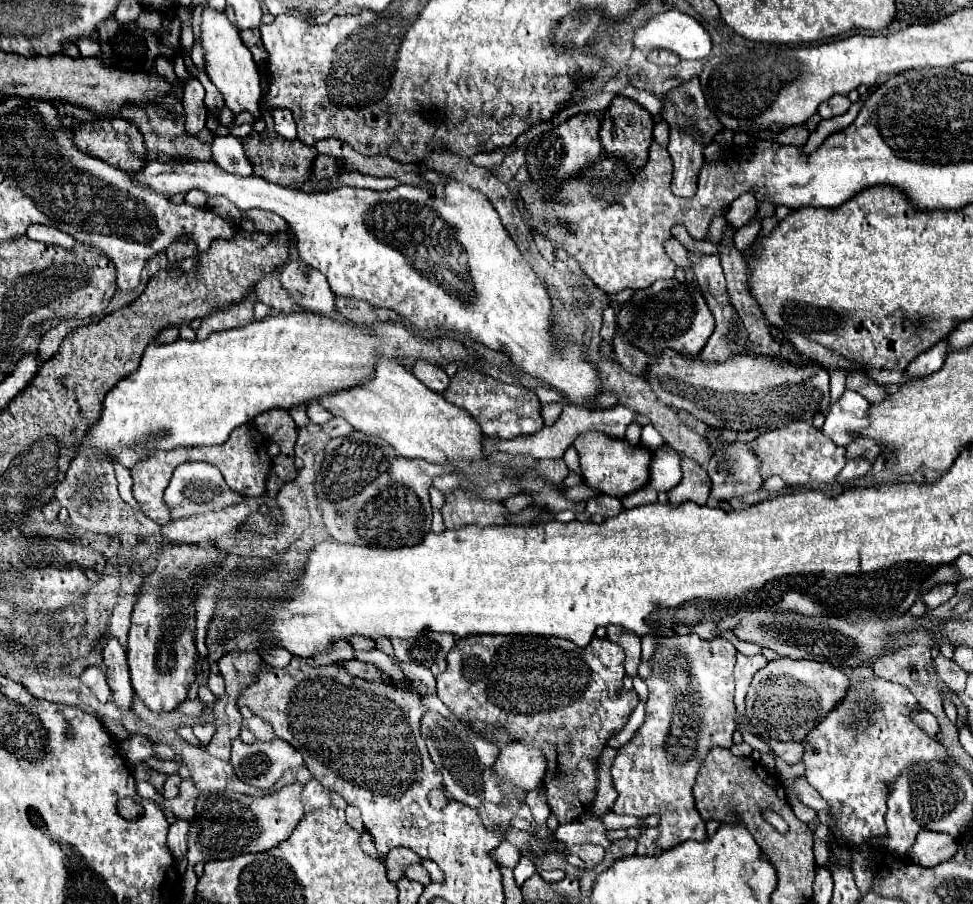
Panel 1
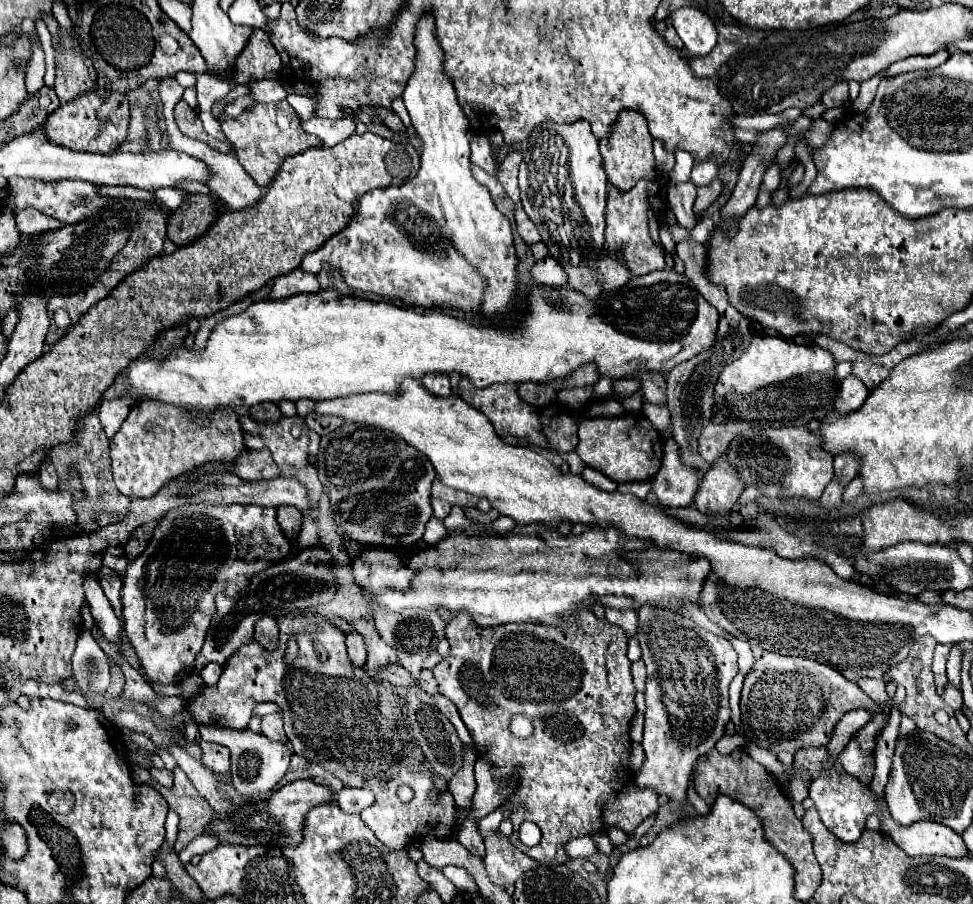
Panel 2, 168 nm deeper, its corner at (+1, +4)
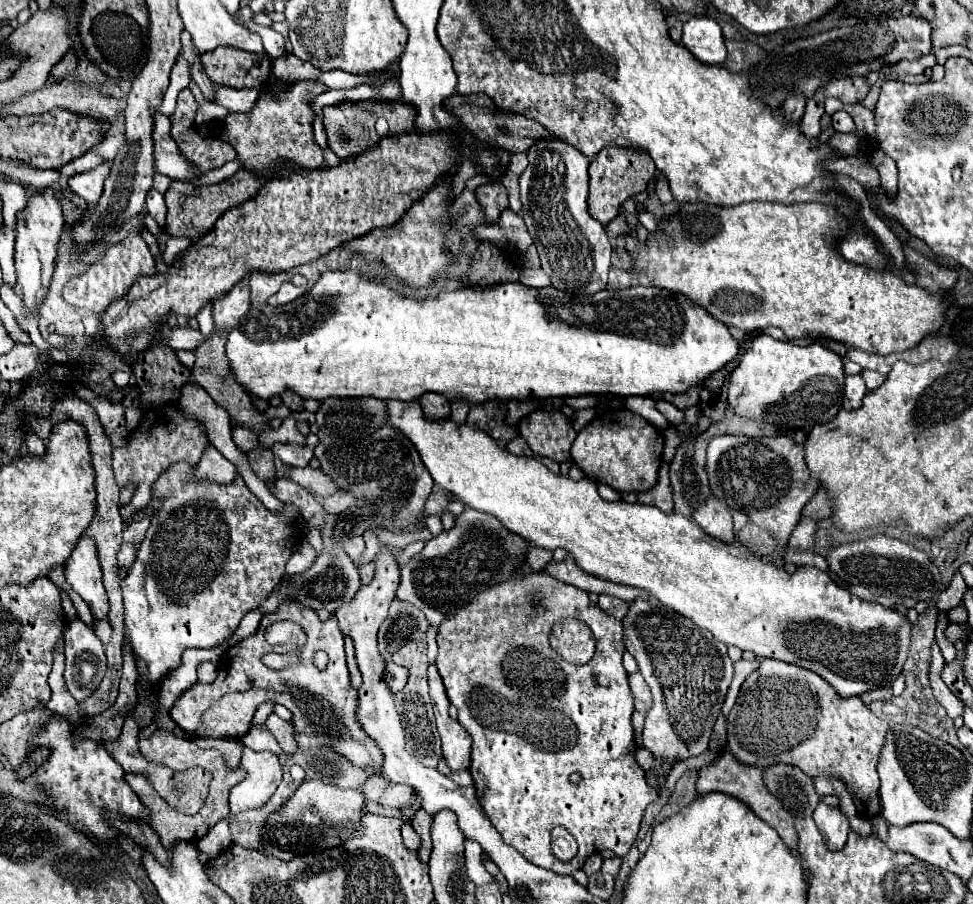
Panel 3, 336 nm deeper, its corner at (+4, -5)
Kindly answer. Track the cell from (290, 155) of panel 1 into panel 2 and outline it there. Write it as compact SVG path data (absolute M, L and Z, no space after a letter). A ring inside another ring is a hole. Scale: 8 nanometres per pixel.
M276 102L276 104L254 104L250 114L242 114L238 118L226 118L222 116L222 130L226 138L234 144L236 156L244 170L256 180L256 182L272 182L276 174L280 172L286 158L296 156L312 146L320 146L320 140L316 136L306 134L300 128L296 112L288 106L288 102Z

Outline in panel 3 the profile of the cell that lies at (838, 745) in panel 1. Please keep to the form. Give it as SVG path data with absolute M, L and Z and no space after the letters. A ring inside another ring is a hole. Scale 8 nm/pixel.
M821 801L817 805L817 811L813 813L813 821L815 821L819 833L823 835L829 851L843 849L851 829L849 829L849 821L845 819L845 815L837 807L829 807Z

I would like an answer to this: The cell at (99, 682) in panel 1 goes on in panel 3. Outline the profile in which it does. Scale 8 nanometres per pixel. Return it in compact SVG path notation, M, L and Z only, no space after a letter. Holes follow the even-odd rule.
M81 619L65 629L65 687L77 699L97 689L105 675L105 649L95 631Z

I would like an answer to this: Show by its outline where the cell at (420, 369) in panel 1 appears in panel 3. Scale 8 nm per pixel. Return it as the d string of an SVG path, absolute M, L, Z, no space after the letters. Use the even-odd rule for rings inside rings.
M423 395L419 399L419 403L421 403L421 409L423 409L425 417L433 419L433 421L447 419L449 413L451 413L449 401L445 397L441 397L441 395Z

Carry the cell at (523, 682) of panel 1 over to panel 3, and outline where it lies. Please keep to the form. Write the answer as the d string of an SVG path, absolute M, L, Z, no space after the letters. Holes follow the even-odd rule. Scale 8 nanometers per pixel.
M525 569L521 575L513 575L511 579L489 587L487 591L483 591L481 595L477 595L469 605L461 607L453 617L445 619L439 625L439 633L437 633L437 645L439 645L439 655L437 655L437 669L443 677L449 701L459 709L459 723L469 731L469 735L473 737L473 747L471 747L471 775L475 781L475 789L477 789L477 799L481 803L481 807L485 809L485 813L489 815L493 827L499 831L501 839L515 847L525 859L529 859L531 863L555 871L559 875L573 875L575 871L579 871L583 867L583 863L587 861L587 857L603 851L603 849L611 849L615 851L619 857L625 857L633 845L633 841L637 839L637 831L639 831L639 823L643 817L643 811L649 803L653 803L657 799L657 791L653 787L647 785L645 781L645 773L643 769L637 765L635 761L635 741L633 741L633 727L631 727L631 715L633 715L633 697L627 685L627 673L623 669L623 627L621 621L609 617L605 611L601 611L599 605L593 605L587 597L587 593L575 585L563 583L559 579L553 579L551 575L543 573L543 571L531 571ZM561 617L577 617L581 621L585 621L591 631L595 633L597 639L597 651L593 655L593 659L587 665L571 665L567 661L561 661L559 655L549 647L549 623L555 623ZM563 825L575 839L579 845L579 853L575 859L571 859L569 863L561 863L559 859L553 857L551 853L551 831L553 827Z

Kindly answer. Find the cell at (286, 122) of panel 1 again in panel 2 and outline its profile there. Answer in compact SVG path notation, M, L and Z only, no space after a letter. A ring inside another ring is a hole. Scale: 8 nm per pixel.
M288 94L286 102L296 110L296 114L300 118L310 118L312 116L312 100L306 96L298 96L298 94Z

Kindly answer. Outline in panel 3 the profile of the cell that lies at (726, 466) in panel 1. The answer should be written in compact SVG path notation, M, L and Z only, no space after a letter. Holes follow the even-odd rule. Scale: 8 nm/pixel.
M713 495L693 513L693 521L711 537L723 541L723 543L733 543L735 533L733 533L733 521L729 509L725 509L725 503L715 499Z

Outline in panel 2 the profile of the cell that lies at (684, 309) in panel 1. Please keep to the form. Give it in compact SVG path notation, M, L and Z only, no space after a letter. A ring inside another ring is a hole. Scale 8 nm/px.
M660 270L660 272L650 272L648 276L634 276L628 280L628 284L624 284L620 290L616 292L608 292L608 296L600 296L596 302L590 302L582 292L576 292L572 288L560 286L560 288L550 288L550 286L538 286L528 294L528 316L524 316L522 326L512 330L496 330L496 328L478 328L466 320L458 320L454 316L446 316L442 312L424 312L424 314L416 314L410 312L406 308L400 308L396 304L390 302L370 302L370 300L358 300L354 296L342 296L336 290L320 290L320 294L296 294L292 298L284 298L284 300L260 300L254 302L252 306L248 306L248 310L244 310L242 314L236 314L232 318L226 318L224 322L216 324L216 328L212 330L206 348L198 350L198 348L174 348L170 352L168 358L164 360L152 360L152 358L136 358L130 362L130 366L126 368L126 390L122 392L122 398L128 398L132 402L140 402L140 400L156 400L156 402L164 402L164 404L172 404L178 406L182 410L186 410L192 418L194 424L198 424L200 428L206 428L212 424L212 414L218 408L250 408L256 406L260 402L282 402L282 400L290 400L290 402L298 402L302 398L310 398L310 400L328 400L328 398L338 398L338 396L350 396L350 394L362 394L362 392L394 392L402 378L412 376L412 378L422 378L428 372L442 372L442 374L450 374L450 372L460 372L464 376L468 376L472 380L474 386L486 388L494 382L548 382L554 378L564 378L566 374L570 374L572 370L576 370L582 364L588 362L596 362L600 374L608 374L612 378L624 378L630 376L636 370L656 370L662 374L668 374L676 364L686 362L688 358L700 354L702 350L708 350L716 338L716 326L718 326L718 314L716 308L710 306L700 294L698 290L686 280L686 276L674 272L674 270Z

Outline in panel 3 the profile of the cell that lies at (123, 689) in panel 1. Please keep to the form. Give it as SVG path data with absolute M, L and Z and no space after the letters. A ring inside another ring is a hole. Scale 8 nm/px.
M83 535L65 563L65 579L71 589L83 597L95 619L105 619L109 611L107 593L103 587L103 573L97 557L97 545Z

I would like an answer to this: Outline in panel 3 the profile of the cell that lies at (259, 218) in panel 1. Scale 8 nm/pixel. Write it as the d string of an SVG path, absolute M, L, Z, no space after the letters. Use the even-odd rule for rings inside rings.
M161 113L153 115L153 157L155 169L171 179L193 183L199 175L197 167L187 163L187 159L181 157L181 151L177 151L177 145L169 135L169 117Z

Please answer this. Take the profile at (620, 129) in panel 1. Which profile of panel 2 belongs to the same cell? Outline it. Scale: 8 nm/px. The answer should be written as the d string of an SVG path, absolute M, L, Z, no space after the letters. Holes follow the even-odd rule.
M622 110L618 114L618 120L612 126L610 136L600 140L600 154L604 158L608 182L618 186L624 192L630 190L640 178L648 178L656 174L656 164L654 164L654 154L652 154L652 136L648 132L648 122L644 114L638 114L636 110Z

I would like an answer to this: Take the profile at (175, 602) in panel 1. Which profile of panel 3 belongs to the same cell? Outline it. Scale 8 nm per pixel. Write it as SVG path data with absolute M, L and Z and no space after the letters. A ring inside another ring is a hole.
M173 463L153 483L151 527L139 545L133 567L121 583L127 637L135 655L145 659L153 683L159 683L169 671L181 665L181 653L187 647L217 647L229 639L243 615L259 607L281 581L293 553L291 541L301 535L301 511L297 507L283 505L279 511L269 511L249 491L241 475L221 485L193 481L193 469L189 463Z

